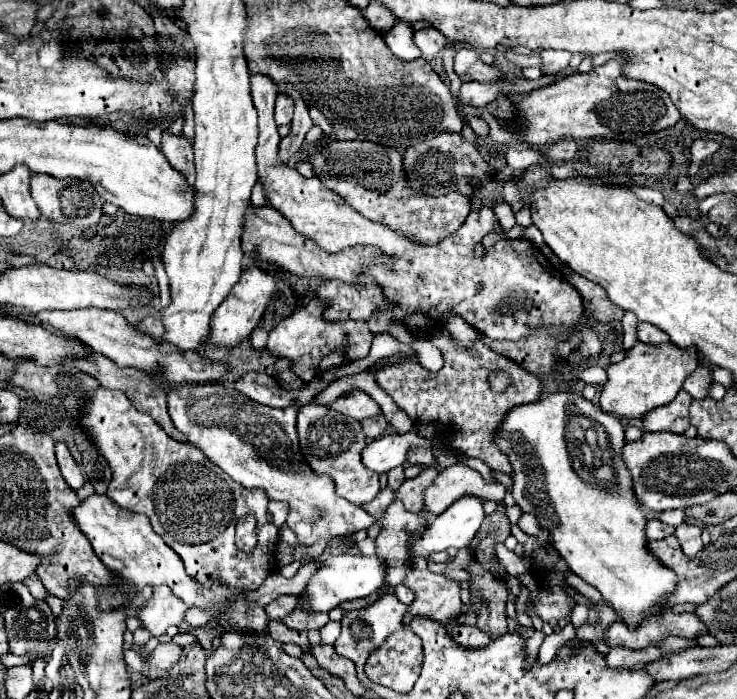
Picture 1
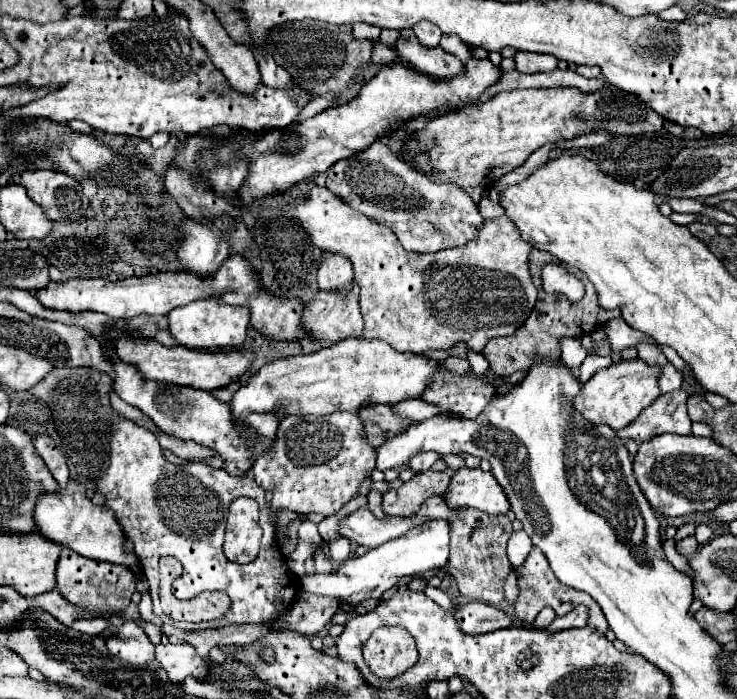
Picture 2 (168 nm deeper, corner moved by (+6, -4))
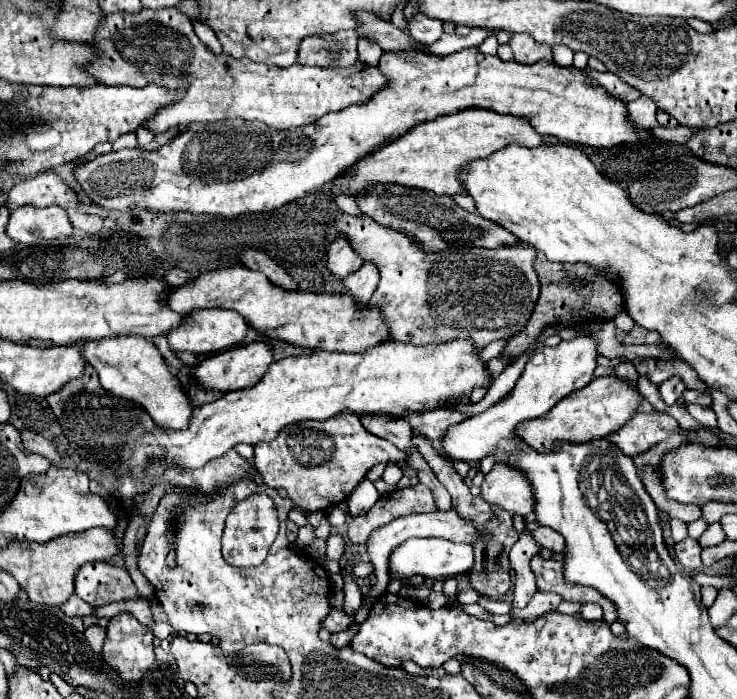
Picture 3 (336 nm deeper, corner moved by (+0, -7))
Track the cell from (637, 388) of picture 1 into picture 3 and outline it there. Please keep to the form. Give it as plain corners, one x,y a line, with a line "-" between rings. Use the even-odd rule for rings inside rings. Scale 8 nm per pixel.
599,377
599,379
591,381
587,387
561,399
547,415
519,423
515,433
533,451
551,453
557,449
557,443
561,443
561,441
587,443
587,441
595,441
603,435
617,431
621,425
625,425
637,413
639,403
641,403
641,395
635,385
629,385
627,381
623,381
619,377

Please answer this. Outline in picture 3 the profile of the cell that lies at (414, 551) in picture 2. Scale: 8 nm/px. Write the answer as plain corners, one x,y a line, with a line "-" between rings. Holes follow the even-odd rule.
407,539
391,553
389,563
391,563
393,577
411,579
413,575
423,575
427,579
447,579
447,577
471,571
473,547
465,543
451,543
445,539

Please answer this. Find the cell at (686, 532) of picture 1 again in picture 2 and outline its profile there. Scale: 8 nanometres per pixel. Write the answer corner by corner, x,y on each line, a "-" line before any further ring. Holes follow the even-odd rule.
687,536
687,538
683,538
681,542
677,542
677,552
683,554
683,556
695,554
697,548
699,548
699,544
697,544
697,540
695,540
693,536

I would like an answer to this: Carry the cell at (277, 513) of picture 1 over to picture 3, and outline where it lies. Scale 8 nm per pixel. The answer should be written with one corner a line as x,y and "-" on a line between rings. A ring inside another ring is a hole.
339,413
327,421
301,421
287,425
277,439
257,443
253,465
269,487
283,487
295,507
323,511
339,505
365,479
367,471
383,461
399,463
407,455
389,441
371,435
355,413

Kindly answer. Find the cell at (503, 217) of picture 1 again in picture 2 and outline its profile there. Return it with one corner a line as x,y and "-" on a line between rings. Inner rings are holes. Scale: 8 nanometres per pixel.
613,86
601,88
595,92
581,92
579,88
543,88
543,90
511,90
493,96
483,104
469,104
461,110
451,110
443,116
433,118
423,130
407,142
409,156
407,162
417,152
427,152
435,168
435,178
439,182
457,182
475,204
481,196
507,172
521,166
537,148
545,144
555,144
561,140
573,140
587,132
607,132
611,136
641,136
663,130
665,118
661,118
647,102
641,102
637,96
617,90

